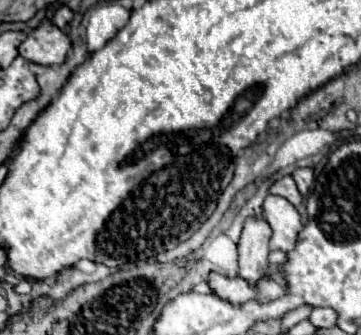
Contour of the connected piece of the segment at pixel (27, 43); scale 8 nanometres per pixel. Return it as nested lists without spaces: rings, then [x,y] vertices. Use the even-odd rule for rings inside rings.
[[[44,22],[20,44],[20,56],[42,66],[62,64],[70,50],[70,38],[54,24]]]

